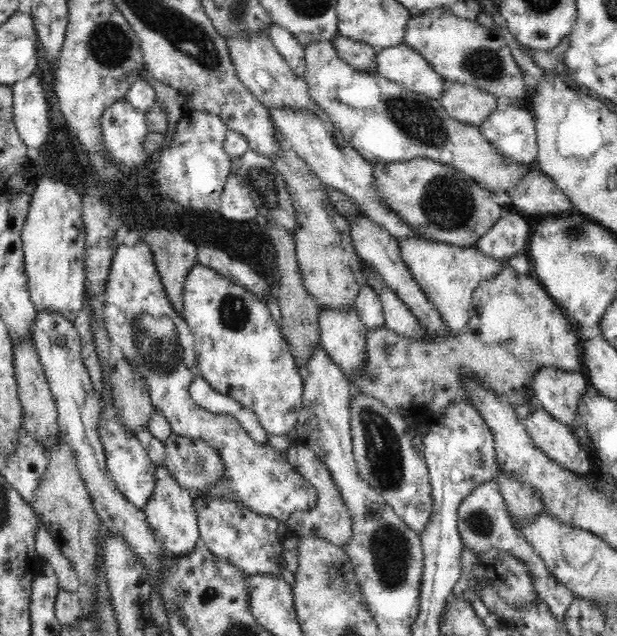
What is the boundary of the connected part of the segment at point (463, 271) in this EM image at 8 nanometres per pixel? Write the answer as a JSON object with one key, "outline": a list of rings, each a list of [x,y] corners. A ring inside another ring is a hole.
{"outline":[[[400,238],[398,246],[401,250],[401,258],[412,273],[412,277],[428,297],[430,305],[437,308],[450,335],[452,337],[465,335],[472,312],[474,290],[484,280],[494,278],[498,272],[502,272],[506,262],[485,256],[476,247],[460,248],[433,239]]]}

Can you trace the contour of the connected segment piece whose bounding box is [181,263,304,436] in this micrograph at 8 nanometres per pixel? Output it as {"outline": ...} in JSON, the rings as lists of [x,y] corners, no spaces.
{"outline":[[[198,263],[188,274],[182,299],[184,308],[181,315],[196,338],[199,376],[206,380],[214,391],[224,396],[233,396],[246,410],[254,412],[268,434],[288,434],[296,426],[298,415],[302,411],[304,378],[298,372],[296,360],[289,351],[290,347],[282,330],[272,319],[265,302],[230,278],[222,277],[218,271]]]}

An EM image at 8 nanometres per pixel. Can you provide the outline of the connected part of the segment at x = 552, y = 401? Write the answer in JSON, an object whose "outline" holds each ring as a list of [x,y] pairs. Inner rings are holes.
{"outline":[[[549,366],[539,368],[531,380],[536,403],[570,428],[581,424],[577,416],[578,402],[588,385],[584,371],[566,372]]]}

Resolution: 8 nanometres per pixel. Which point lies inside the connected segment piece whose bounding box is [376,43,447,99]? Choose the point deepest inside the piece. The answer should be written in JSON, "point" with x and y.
{"point":[401,64]}

